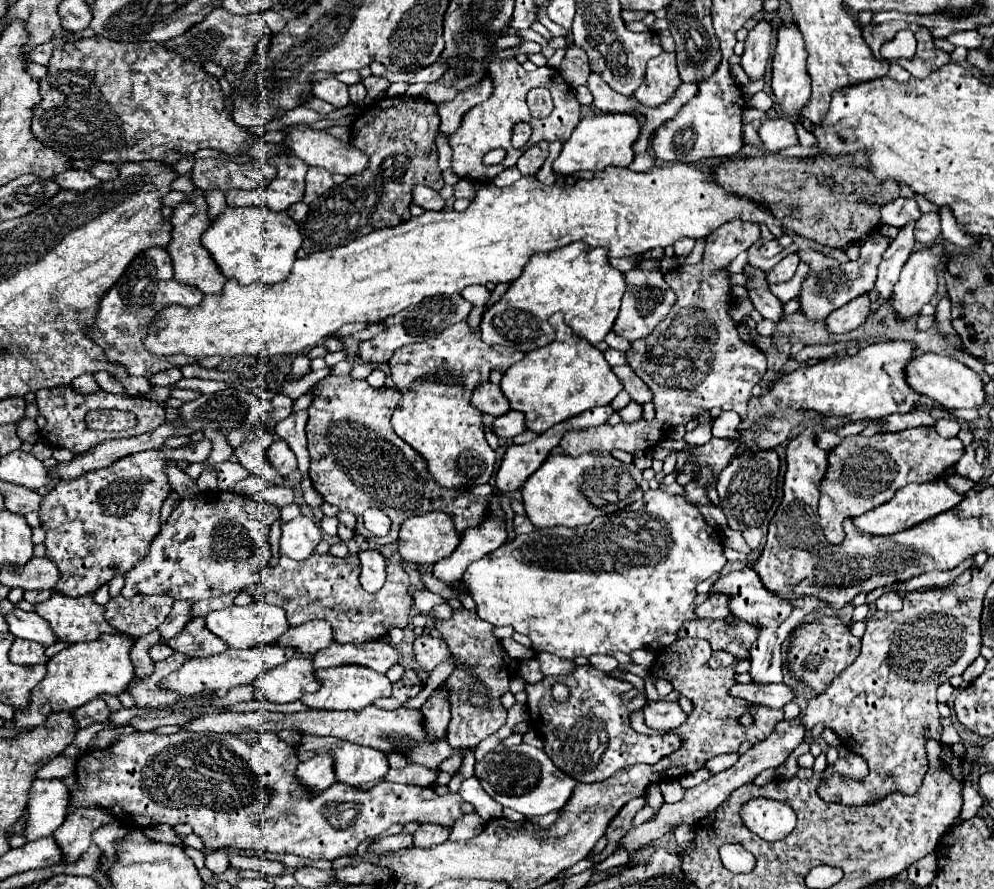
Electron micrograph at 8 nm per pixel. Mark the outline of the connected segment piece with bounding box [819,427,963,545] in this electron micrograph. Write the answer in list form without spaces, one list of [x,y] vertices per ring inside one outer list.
[[[917,427],[917,429],[905,429],[899,433],[879,433],[871,437],[863,435],[851,435],[845,437],[837,447],[833,447],[827,455],[827,473],[819,483],[819,525],[823,529],[825,539],[831,545],[841,545],[845,531],[843,521],[847,517],[859,517],[873,507],[879,507],[881,503],[887,503],[901,487],[909,483],[927,483],[939,479],[949,467],[953,467],[963,457],[963,443],[953,437],[945,439],[941,437],[933,427]]]

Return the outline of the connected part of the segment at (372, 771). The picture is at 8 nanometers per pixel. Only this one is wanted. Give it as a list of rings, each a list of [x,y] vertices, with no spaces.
[[[303,735],[297,749],[307,749],[317,755],[331,755],[335,779],[347,785],[377,781],[389,771],[385,753],[365,749],[361,745],[349,745],[349,741],[337,741],[335,737]]]

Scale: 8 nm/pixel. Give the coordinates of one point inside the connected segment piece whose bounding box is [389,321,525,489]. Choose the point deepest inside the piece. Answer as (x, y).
(436, 378)

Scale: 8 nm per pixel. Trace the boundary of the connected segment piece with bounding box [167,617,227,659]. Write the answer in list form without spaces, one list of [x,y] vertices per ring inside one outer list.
[[[201,617],[197,621],[189,621],[177,637],[167,641],[167,645],[173,651],[183,653],[189,659],[209,657],[211,653],[223,653],[227,649],[225,641],[221,641],[217,635],[209,633],[209,629],[205,627],[205,619],[201,619]]]

